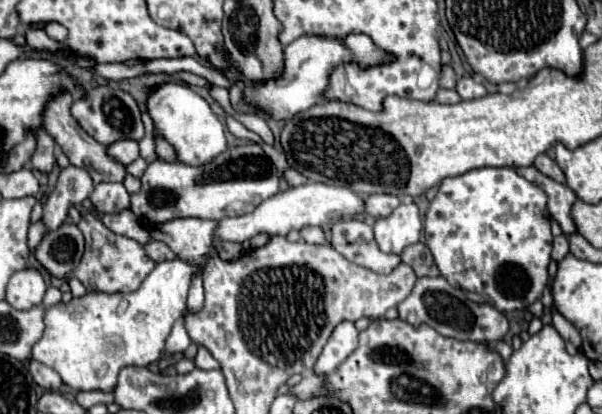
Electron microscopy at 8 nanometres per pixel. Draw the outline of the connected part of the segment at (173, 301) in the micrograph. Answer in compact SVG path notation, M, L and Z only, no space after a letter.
M179 257L171 261L161 261L155 265L155 269L145 277L141 287L133 293L87 293L85 297L75 297L69 303L57 303L53 307L45 309L45 331L43 337L33 345L31 357L39 363L55 369L63 383L75 391L111 391L117 383L117 373L121 367L137 365L147 367L155 363L165 347L165 339L171 333L173 323L185 313L185 301L187 291L191 285L191 279L195 273L199 273L203 267L183 261Z

